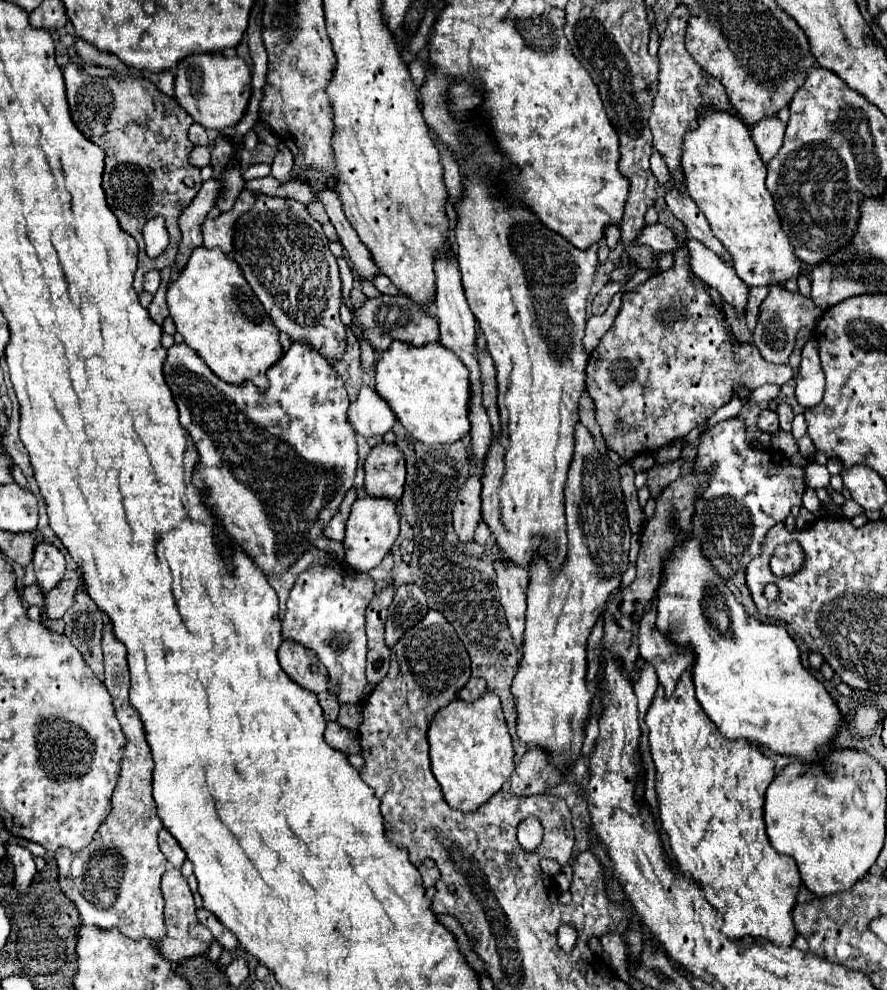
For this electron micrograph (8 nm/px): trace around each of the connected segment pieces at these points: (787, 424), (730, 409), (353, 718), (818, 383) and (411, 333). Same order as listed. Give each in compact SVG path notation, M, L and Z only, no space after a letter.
M782 403L778 405L778 417L780 417L780 429L790 433L792 431L792 419L794 419L794 413L792 413L792 407Z
M734 397L730 402L718 409L712 417L706 420L706 428L713 427L720 421L727 420L732 417L736 417L743 407L742 401L739 398Z
M344 705L342 707L342 717L338 717L338 723L346 729L358 731L358 725L362 723L362 715L360 715L360 705Z
M808 339L802 349L800 375L796 377L796 401L802 407L814 407L824 395L824 373L818 357L816 339Z
M380 295L376 299L366 299L364 307L356 311L360 325L364 329L364 337L370 341L370 345L382 353L386 351L392 341L402 341L410 343L414 347L422 347L426 343L438 341L440 331L438 331L438 319L432 313L424 313L414 301L410 301L406 295Z

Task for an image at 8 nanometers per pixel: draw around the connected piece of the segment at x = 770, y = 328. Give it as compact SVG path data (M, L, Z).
M772 285L766 301L762 303L762 313L758 315L758 325L754 331L754 345L768 363L788 363L788 357L794 349L794 339L800 327L814 329L822 319L822 309L814 305L812 299L802 297L800 293L788 293L784 285Z

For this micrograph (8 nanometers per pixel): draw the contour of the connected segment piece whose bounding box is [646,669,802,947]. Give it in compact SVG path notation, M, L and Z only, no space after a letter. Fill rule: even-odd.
M690 669L680 677L672 697L666 697L664 689L658 687L646 713L646 725L650 729L650 749L656 765L660 819L670 837L678 869L704 891L706 901L710 901L710 905L722 915L722 933L730 941L760 937L774 945L792 947L798 935L792 921L792 909L796 905L802 879L796 869L796 861L778 853L770 845L764 829L764 793L774 779L774 761L750 741L726 739L718 731L694 695Z

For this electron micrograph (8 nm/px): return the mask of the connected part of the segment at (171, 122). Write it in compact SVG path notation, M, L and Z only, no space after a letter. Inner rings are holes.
M72 61L68 65L64 65L62 71L64 71L64 81L66 81L66 95L68 95L72 121L76 123L80 133L86 135L86 139L90 139L94 145L102 147L106 153L102 187L106 191L108 207L118 217L120 227L138 241L140 255L138 255L138 269L136 269L136 277L134 277L134 289L136 289L136 293L142 293L142 281L150 269L164 269L166 265L174 265L176 251L182 241L180 229L178 229L178 217L184 211L184 207L194 199L194 195L198 193L200 183L202 183L200 169L196 169L188 163L188 153L194 149L194 145L188 139L188 127L192 125L192 117L178 105L178 101L174 97L166 97L164 93L160 93L156 89L156 85L150 83L148 79L92 77ZM184 177L192 177L196 185L192 189L186 187L182 183ZM152 217L164 217L166 229L170 235L170 245L156 259L148 259L148 255L144 251L144 239L142 239L142 227Z

